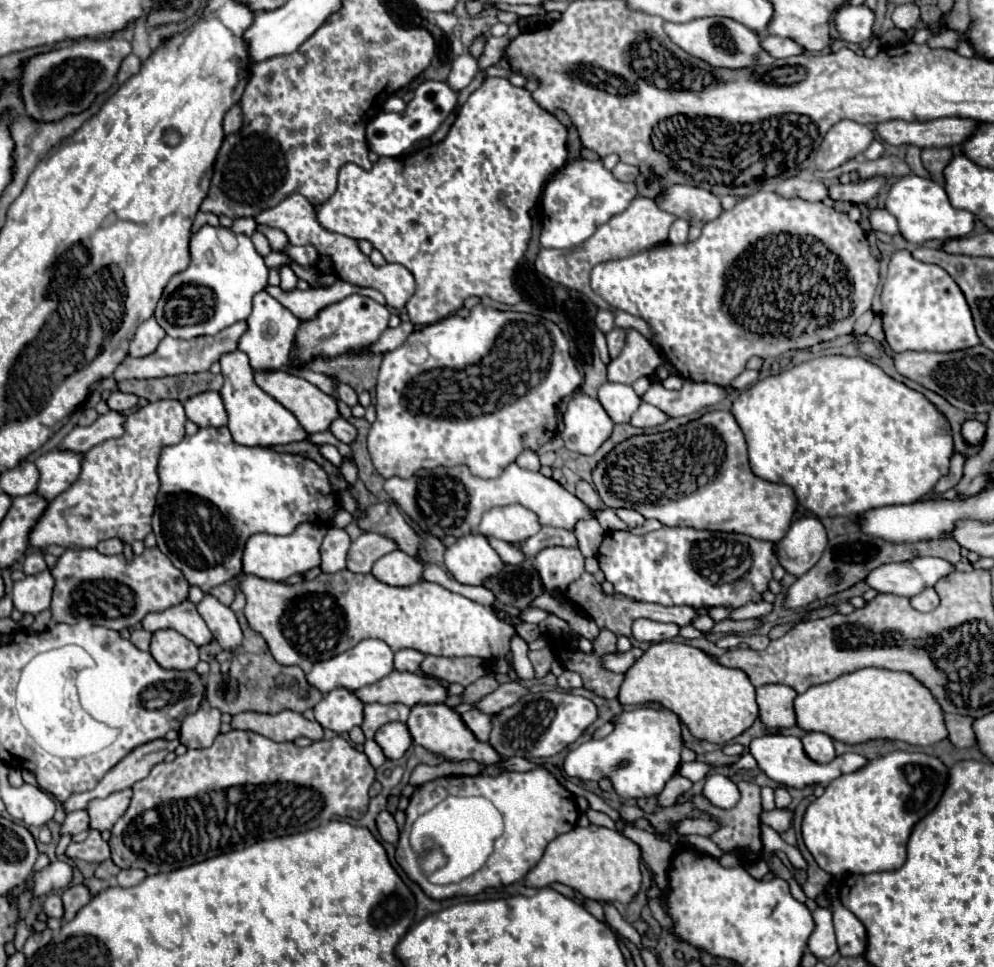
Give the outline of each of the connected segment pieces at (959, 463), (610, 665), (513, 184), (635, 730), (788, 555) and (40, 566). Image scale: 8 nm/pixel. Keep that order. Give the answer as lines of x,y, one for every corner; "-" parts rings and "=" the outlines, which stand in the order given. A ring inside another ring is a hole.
953,455
951,457
951,467
949,467
949,473
945,477
941,477
935,485
935,493
941,493
941,491
947,491
951,489
959,479
961,479
961,473
963,473
963,457
961,455
=
633,647
627,653
619,653
619,655
607,655
603,657
603,667
615,673
625,673
639,657
643,655
643,651
639,647
=
487,77
483,81
483,85
473,91
469,95
469,99
463,103
453,127
449,129
445,141
431,145
431,149
421,149
411,153
409,157
397,159
397,157
381,157
377,163
373,163
371,171
365,171
353,163
347,163
341,167
339,171
339,183
337,183
337,191
321,205
315,207
315,215
317,221
321,223
323,229
331,231
331,233
339,233
351,239
367,239
383,257
387,263
399,263
405,269
411,271
411,275
415,277
415,293
411,295
411,299
407,301
407,313
413,325
431,325
437,323
441,319
445,319
447,315
455,313
463,301
467,297
481,297
481,295
489,295
493,301
501,301
507,305
515,305
519,303
519,293
513,287
513,271
519,263
519,259
523,257
527,243
531,239
531,217
529,217
529,209
535,205
535,201
539,199
539,195
543,193
543,185
549,181
551,173
555,173
555,169
561,169
567,161
567,149
565,149
565,141
567,141
567,129
545,109
541,109
533,99
531,93
527,89
519,89
513,87
507,79
503,77
=
643,707
621,713
615,717
615,723
615,731
607,737
585,741
571,749
563,761
563,771
569,777
577,777
581,781
599,781
601,777
609,777
617,795
621,797
639,799
659,795
663,785
675,775
679,767
679,753
683,749
679,717
667,709
655,711
-
621,761
627,761
629,765
619,767
=
803,517
793,521
789,533
775,543
775,553
787,573
805,575
823,555
827,547
827,533
819,519
=
33,551
33,553
29,553
27,557
25,557
25,575
35,575
35,573
39,573
39,571
45,571
47,569
47,563
45,563
45,559
43,559
43,553
39,553
39,551

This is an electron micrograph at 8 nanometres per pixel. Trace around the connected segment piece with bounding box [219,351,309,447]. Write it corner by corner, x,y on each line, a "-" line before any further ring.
243,351
225,353
221,359
221,373
225,377
225,385
221,389
221,397
225,401
225,409
229,415
229,431
233,435
233,441
245,447
257,447
257,445
287,445
293,441
305,441
309,433
299,425
295,415
287,411
281,403
277,403
271,395
267,395
263,389
259,389
253,381
253,369
249,365
249,359

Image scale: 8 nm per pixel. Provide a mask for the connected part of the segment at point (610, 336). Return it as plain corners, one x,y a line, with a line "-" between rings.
615,327
613,331
607,333
607,347
609,347
609,357
611,359
615,359
623,351
625,339
627,339
627,331
623,327

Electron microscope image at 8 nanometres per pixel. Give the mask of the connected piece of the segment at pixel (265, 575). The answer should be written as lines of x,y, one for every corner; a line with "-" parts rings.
303,523
295,533
277,537
267,533
257,533
247,541
247,549
243,555
243,573
255,575
267,581
283,581
291,575
305,575
307,571
321,565
321,543
327,535
327,527
319,523

